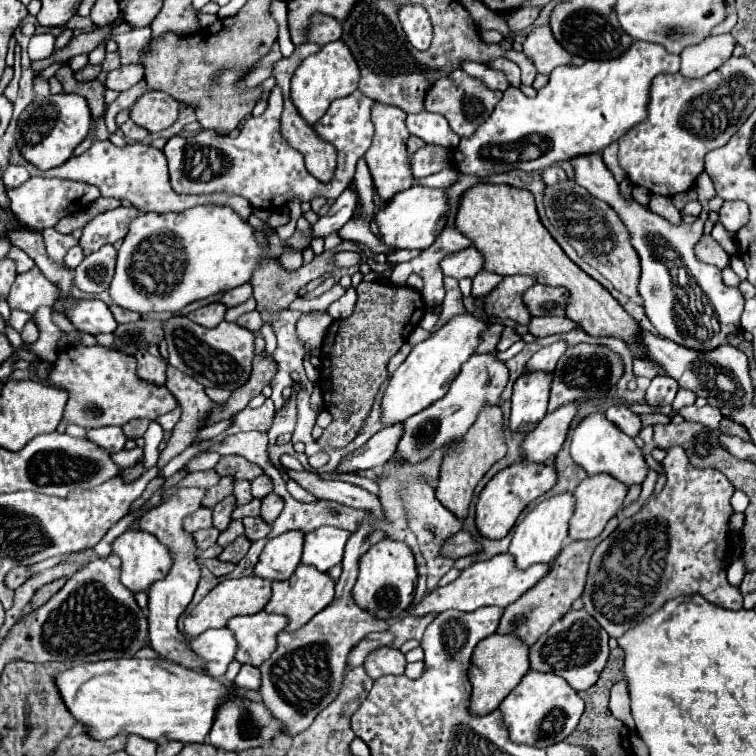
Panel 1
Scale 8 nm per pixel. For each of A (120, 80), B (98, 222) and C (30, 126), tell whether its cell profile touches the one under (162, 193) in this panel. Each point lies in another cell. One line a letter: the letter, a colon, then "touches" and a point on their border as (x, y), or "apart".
A: apart
B: touches (137, 208)
C: touches (36, 165)

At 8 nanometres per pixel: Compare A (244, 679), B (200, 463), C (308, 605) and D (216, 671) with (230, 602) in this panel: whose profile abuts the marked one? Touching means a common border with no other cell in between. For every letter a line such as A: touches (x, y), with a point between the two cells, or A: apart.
A: apart
B: apart
C: touches (270, 596)
D: touches (206, 630)

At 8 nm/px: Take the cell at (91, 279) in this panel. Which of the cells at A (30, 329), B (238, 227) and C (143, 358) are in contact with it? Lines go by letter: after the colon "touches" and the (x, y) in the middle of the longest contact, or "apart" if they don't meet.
A: apart
B: touches (114, 270)
C: apart

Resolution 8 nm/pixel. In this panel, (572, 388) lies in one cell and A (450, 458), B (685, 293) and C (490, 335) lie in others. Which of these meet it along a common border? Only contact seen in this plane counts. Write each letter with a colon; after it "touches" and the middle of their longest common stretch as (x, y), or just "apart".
A: apart
B: apart
C: apart

